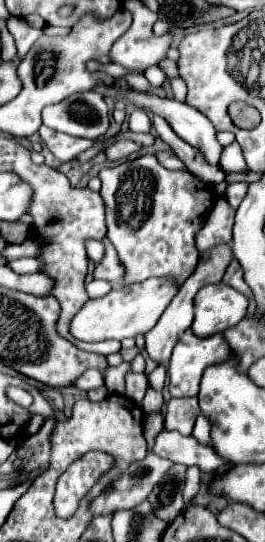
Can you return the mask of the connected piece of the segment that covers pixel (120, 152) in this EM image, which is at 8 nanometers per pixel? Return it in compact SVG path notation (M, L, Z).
M122 139L122 141L116 141L114 145L106 147L106 157L108 157L108 161L118 161L118 159L128 157L130 153L140 151L140 149L142 149L140 143L130 141L130 139Z

